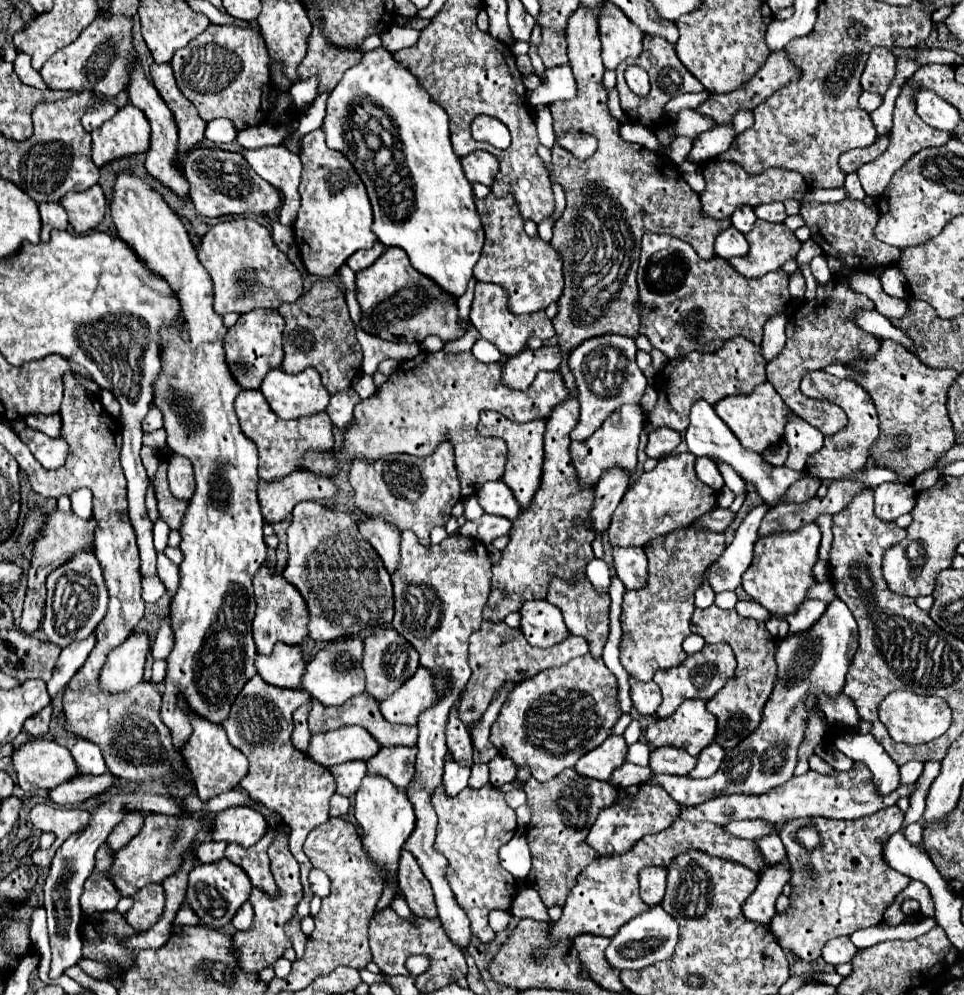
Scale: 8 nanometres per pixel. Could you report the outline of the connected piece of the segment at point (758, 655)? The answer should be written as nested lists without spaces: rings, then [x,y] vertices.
[[[710,606],[704,610],[696,608],[690,620],[690,632],[700,634],[704,640],[726,642],[734,650],[734,656],[738,662],[734,676],[726,682],[722,690],[716,692],[714,698],[706,702],[708,712],[712,712],[718,718],[716,742],[722,748],[730,750],[742,738],[746,738],[746,734],[752,734],[758,728],[758,722],[762,720],[762,706],[766,704],[766,698],[774,688],[776,638],[770,636],[764,622],[758,622],[752,618],[740,618],[736,610],[722,610],[718,606]]]

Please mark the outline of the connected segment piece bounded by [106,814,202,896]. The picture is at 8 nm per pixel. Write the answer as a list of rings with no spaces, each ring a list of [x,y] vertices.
[[[148,814],[144,818],[142,830],[114,854],[114,862],[106,876],[112,880],[114,886],[118,886],[120,896],[132,896],[136,890],[140,890],[146,884],[152,882],[164,882],[170,874],[174,874],[182,864],[182,854],[190,850],[190,844],[194,840],[194,834],[202,828],[202,824],[186,814],[186,816],[162,816],[162,814]]]

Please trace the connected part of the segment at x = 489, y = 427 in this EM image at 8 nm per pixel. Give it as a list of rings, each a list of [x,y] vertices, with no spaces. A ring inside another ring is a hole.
[[[482,412],[478,432],[482,436],[500,436],[508,444],[508,462],[506,462],[506,472],[502,480],[508,484],[508,488],[514,492],[516,500],[520,506],[530,506],[530,498],[534,498],[534,490],[538,490],[538,482],[542,480],[542,458],[544,458],[544,430],[546,430],[546,420],[538,418],[526,424],[510,422],[498,412]]]

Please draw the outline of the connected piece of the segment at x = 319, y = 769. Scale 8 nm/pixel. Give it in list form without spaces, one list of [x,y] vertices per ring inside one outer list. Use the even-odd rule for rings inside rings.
[[[254,676],[244,688],[242,694],[238,694],[234,708],[230,710],[230,718],[224,722],[224,730],[228,734],[228,740],[232,746],[236,746],[248,760],[250,770],[246,778],[240,782],[240,786],[256,798],[262,806],[270,808],[272,812],[280,814],[282,820],[290,826],[290,852],[300,864],[302,874],[302,886],[304,886],[304,898],[298,904],[296,916],[286,926],[286,934],[292,938],[292,948],[296,952],[296,960],[302,958],[306,948],[306,936],[300,930],[300,920],[310,915],[310,902],[312,890],[308,886],[308,872],[312,870],[310,860],[306,858],[302,844],[310,830],[324,824],[328,816],[328,802],[330,796],[336,792],[334,776],[328,772],[328,768],[316,764],[310,756],[302,754],[292,746],[292,712],[302,706],[310,698],[308,692],[296,692],[286,688],[276,688],[268,682],[264,682],[260,676]]]

